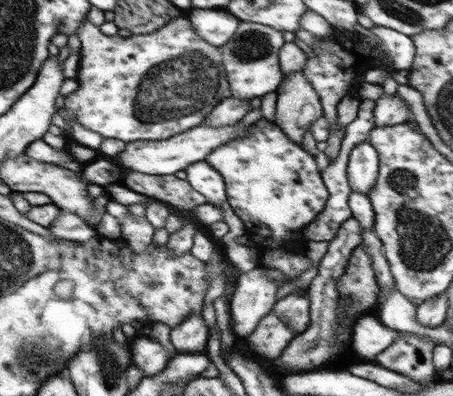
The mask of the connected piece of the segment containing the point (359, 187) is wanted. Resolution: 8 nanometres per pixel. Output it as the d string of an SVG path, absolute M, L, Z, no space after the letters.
M367 140L350 152L347 163L347 180L351 191L368 196L379 174L379 155Z

